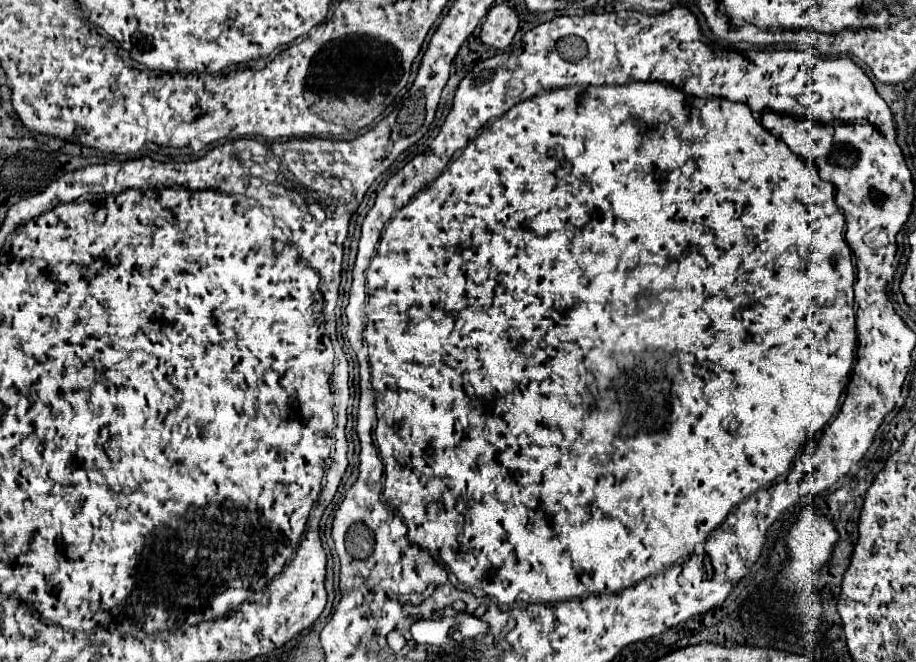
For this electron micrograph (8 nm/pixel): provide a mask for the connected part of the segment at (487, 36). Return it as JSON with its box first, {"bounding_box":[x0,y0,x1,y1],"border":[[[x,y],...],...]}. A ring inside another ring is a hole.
{"bounding_box":[479,4,519,50],"border":[[[507,4],[493,6],[487,12],[485,22],[481,26],[481,34],[479,34],[481,42],[503,50],[511,44],[511,40],[517,32],[517,26],[519,26],[519,18]]]}

